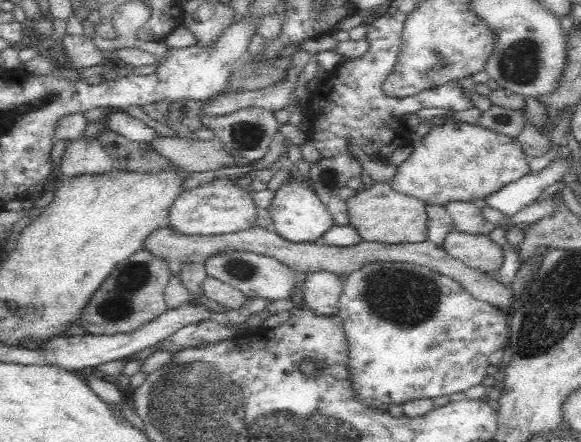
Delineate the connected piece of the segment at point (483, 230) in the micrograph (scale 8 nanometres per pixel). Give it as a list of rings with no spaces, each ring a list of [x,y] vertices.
[[[450,201],[445,209],[454,221],[453,228],[470,234],[489,234],[495,228],[481,213],[481,209],[470,201]]]

